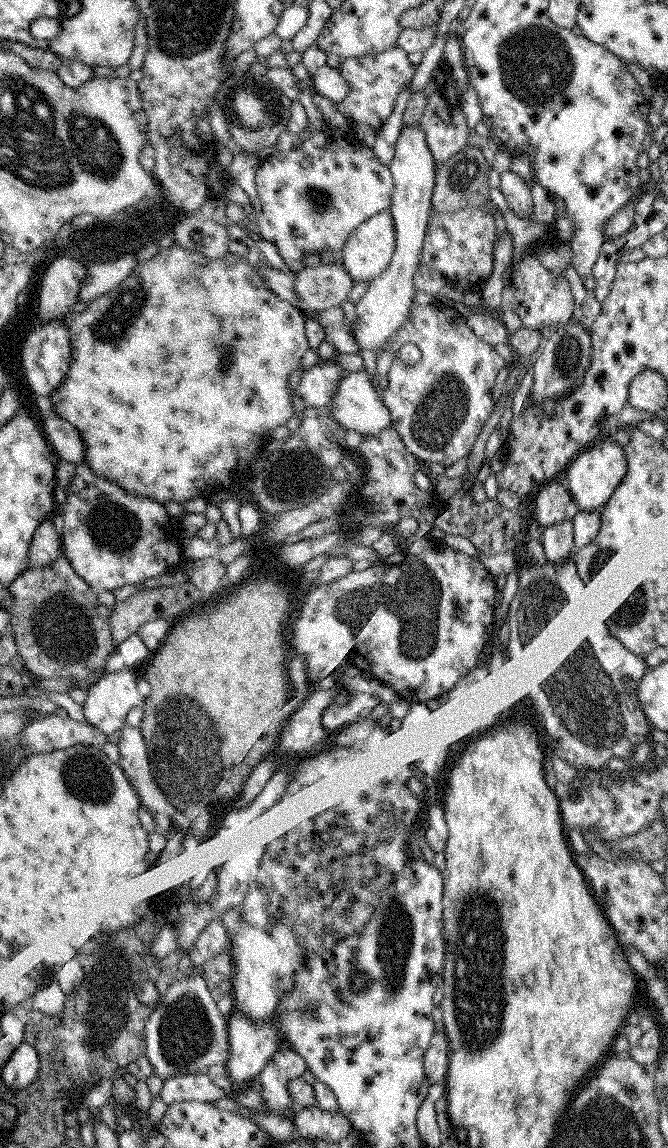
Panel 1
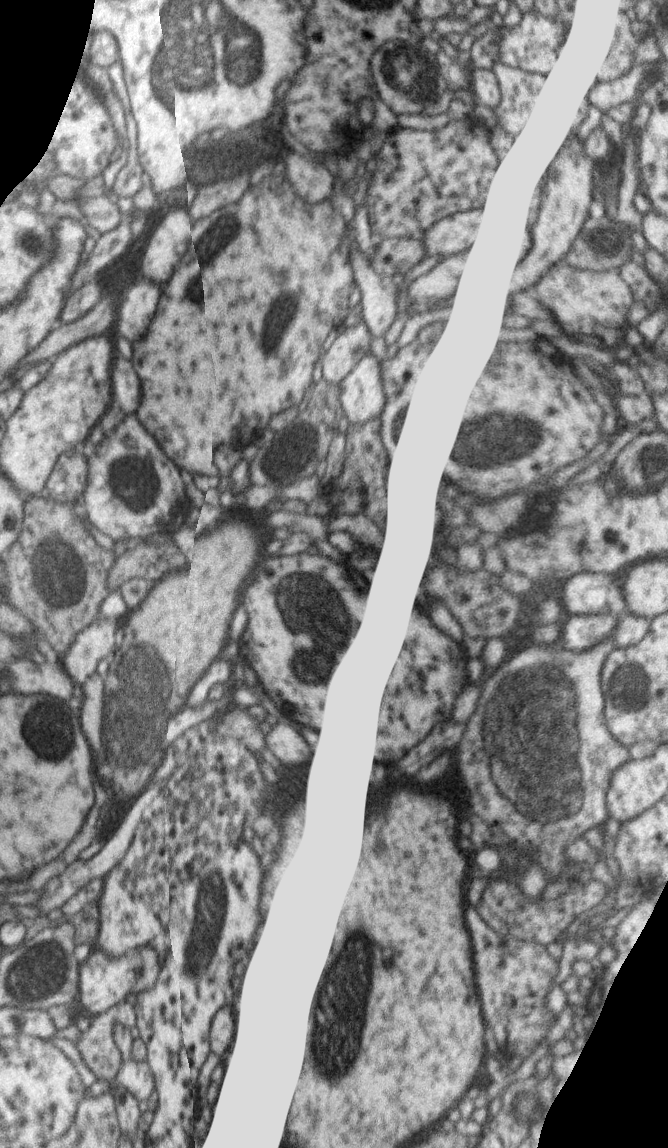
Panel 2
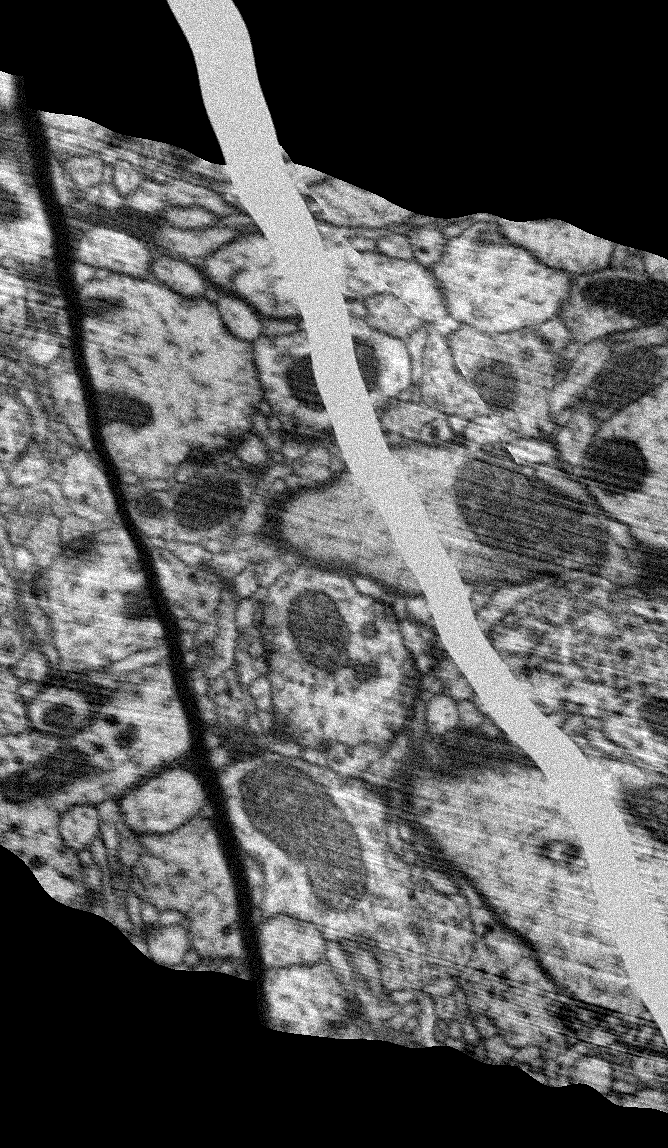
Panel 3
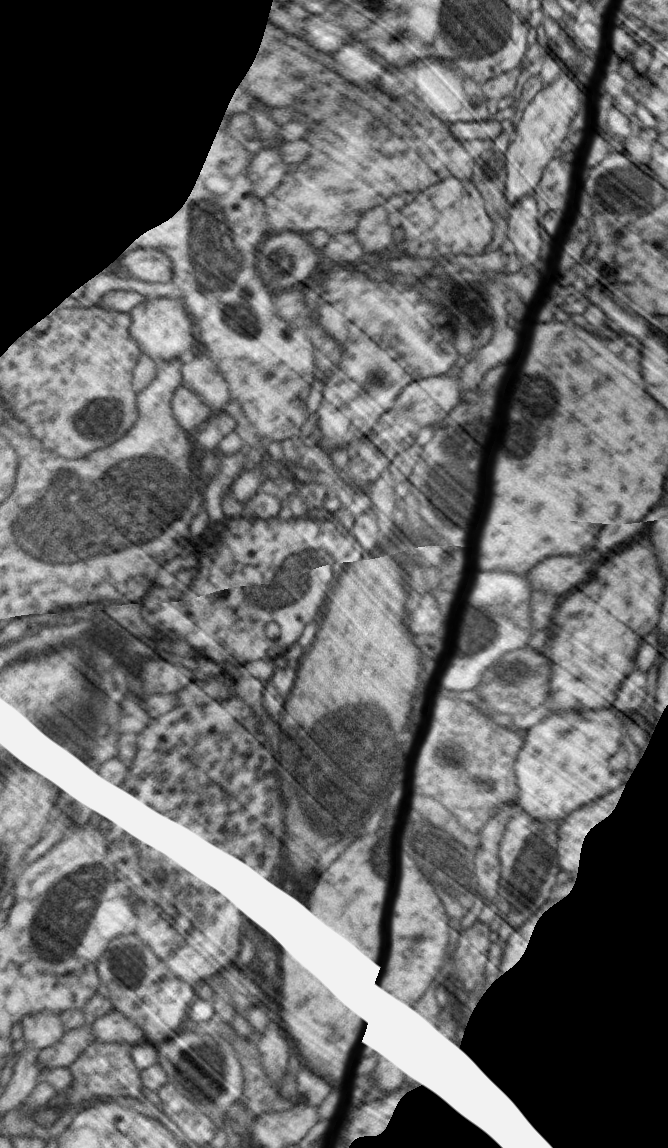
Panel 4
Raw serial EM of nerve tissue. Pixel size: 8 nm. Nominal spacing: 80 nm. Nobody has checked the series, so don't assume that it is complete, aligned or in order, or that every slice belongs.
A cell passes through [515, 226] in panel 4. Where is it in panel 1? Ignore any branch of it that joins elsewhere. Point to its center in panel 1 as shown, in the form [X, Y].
[370, 249]

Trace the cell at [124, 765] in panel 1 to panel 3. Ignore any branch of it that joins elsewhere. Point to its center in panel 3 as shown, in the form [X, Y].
[552, 474]

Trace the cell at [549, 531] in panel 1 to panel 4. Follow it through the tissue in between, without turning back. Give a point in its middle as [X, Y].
[190, 410]

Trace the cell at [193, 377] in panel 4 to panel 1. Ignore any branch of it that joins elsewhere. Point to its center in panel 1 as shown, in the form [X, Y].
[553, 504]

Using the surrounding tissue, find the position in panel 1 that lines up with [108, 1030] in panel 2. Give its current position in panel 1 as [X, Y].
[280, 1085]

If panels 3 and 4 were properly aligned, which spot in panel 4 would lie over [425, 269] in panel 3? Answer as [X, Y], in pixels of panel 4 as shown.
[609, 711]

